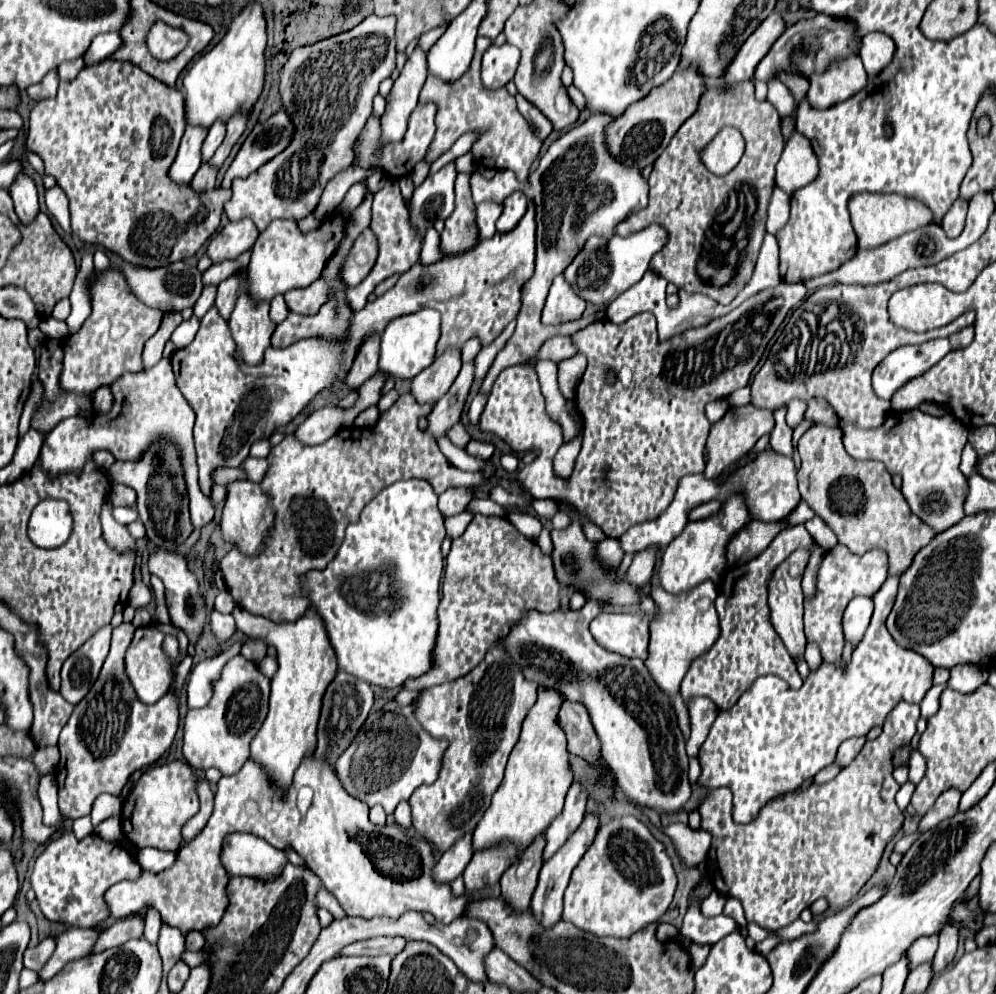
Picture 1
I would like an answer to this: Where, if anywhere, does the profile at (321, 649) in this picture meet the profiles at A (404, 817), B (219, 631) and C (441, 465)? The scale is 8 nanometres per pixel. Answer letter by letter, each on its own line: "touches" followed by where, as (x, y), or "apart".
A: apart
B: touches (234, 621)
C: touches (271, 620)

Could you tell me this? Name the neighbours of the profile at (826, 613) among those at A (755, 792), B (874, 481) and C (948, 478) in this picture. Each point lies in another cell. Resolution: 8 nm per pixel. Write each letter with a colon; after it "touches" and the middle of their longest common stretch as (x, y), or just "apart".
A: touches (840, 657)
B: touches (868, 551)
C: apart

